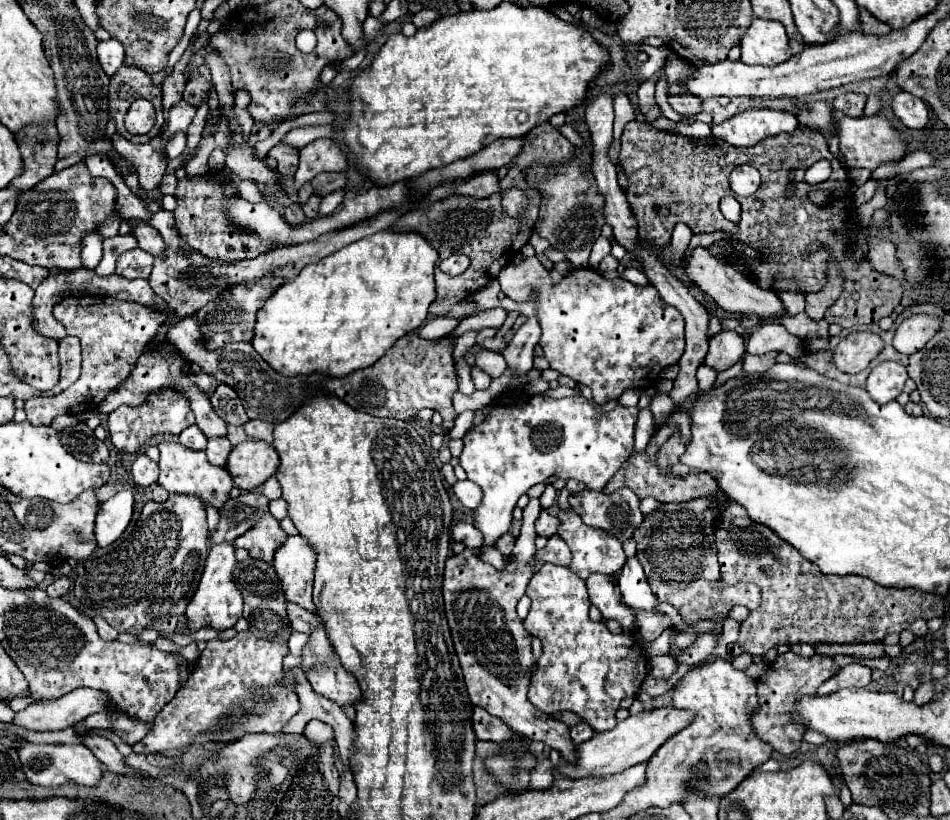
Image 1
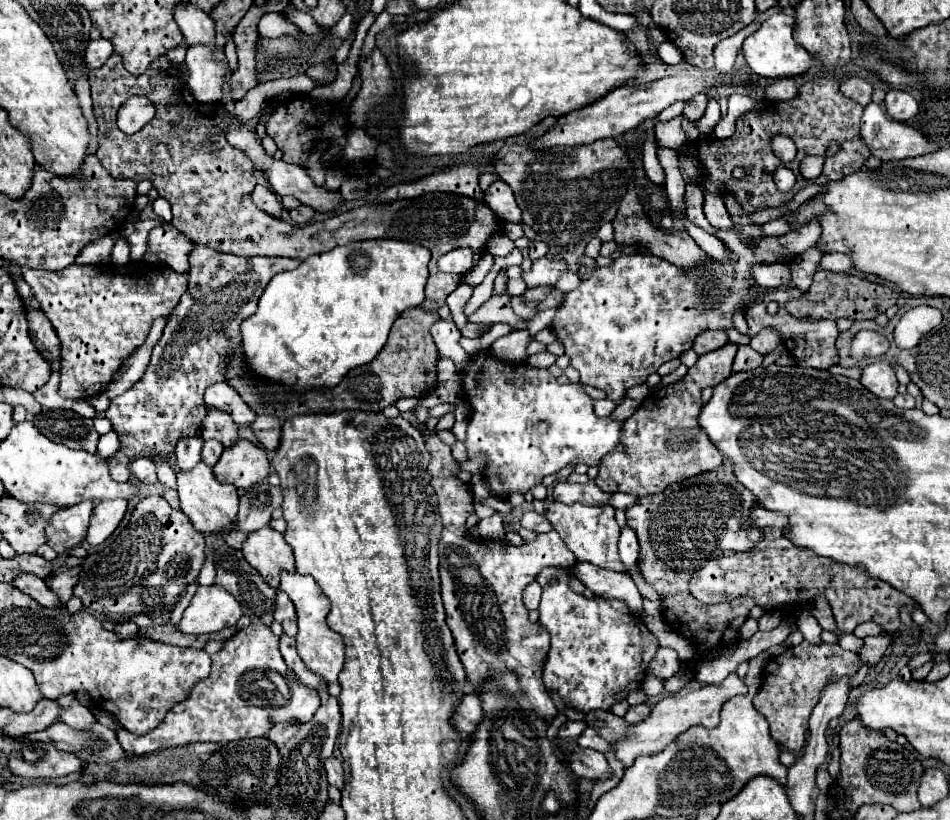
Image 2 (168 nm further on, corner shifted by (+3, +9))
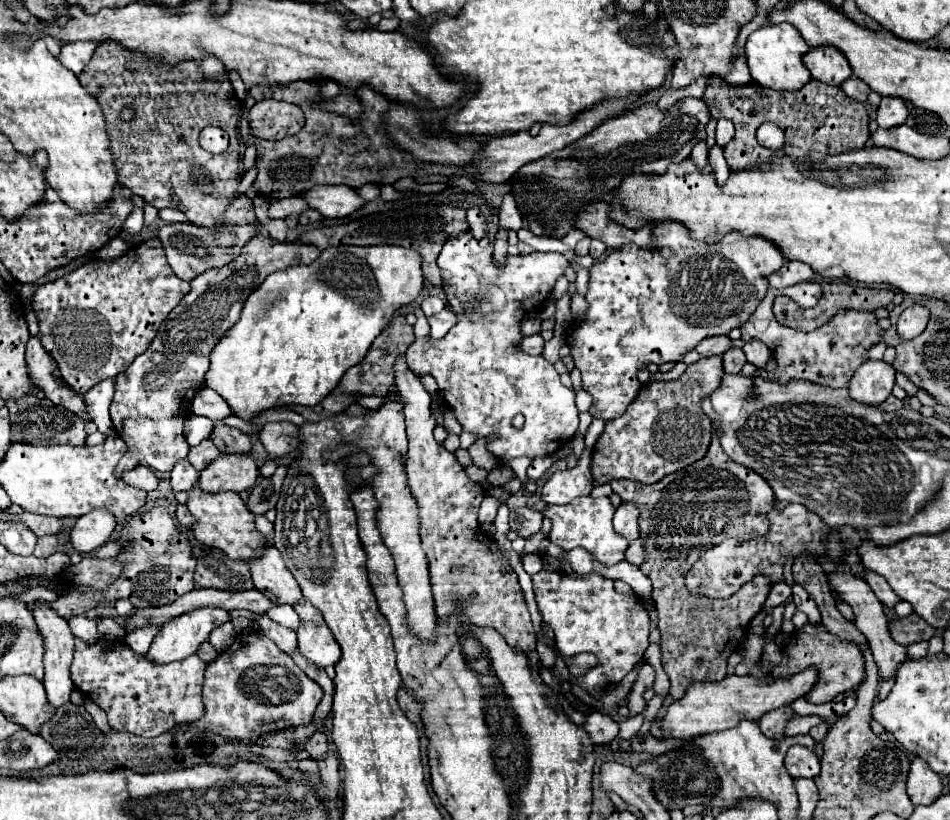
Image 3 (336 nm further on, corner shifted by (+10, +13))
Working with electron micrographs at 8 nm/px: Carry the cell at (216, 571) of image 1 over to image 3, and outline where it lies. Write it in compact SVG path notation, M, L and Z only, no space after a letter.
M211 606L191 610L189 614L181 614L167 622L165 626L161 626L147 654L157 664L183 660L189 654L197 652L199 644L207 640L213 628L225 624L227 620L231 620L227 610Z

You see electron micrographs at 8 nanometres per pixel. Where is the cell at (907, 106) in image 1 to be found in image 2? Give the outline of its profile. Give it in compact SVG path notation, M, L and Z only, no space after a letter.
M890 88L886 92L884 106L888 116L896 122L908 122L918 114L918 102L906 90L898 90L898 88Z

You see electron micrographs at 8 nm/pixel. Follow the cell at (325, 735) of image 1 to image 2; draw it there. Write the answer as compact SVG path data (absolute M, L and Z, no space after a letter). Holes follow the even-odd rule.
M250 624L224 642L224 648L212 656L210 676L204 682L198 682L192 694L180 702L180 706L174 706L156 730L144 736L136 736L124 728L118 728L118 742L128 754L142 756L156 750L196 742L228 744L240 738L268 736L270 728L284 720L310 722L320 706L318 692L304 686L296 678L286 676L294 676L294 672L288 670L278 650L278 636L274 636L272 630L264 624ZM282 692L290 692L290 698L284 706Z

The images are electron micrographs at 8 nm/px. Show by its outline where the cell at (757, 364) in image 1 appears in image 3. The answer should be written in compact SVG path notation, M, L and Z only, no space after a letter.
M729 348L725 354L723 354L723 368L727 374L735 374L735 372L741 372L743 364L745 364L745 352L741 348Z

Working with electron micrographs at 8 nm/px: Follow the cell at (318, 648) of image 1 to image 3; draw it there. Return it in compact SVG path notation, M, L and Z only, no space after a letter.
M305 600L293 604L293 608L301 618L301 626L297 630L299 652L317 668L333 666L341 658L341 650L331 630L325 626L321 612Z

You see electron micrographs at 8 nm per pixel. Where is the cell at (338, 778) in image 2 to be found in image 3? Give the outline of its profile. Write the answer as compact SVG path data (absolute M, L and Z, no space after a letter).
M323 732L319 734L313 734L309 738L309 744L307 744L307 752L313 760L325 760L327 758L327 752L329 752L329 746L327 746L327 738Z

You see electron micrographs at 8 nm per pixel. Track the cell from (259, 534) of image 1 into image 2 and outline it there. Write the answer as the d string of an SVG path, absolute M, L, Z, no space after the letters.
M270 526L250 532L242 552L246 562L256 568L270 586L280 586L280 572L294 572L292 548L284 542L284 536Z

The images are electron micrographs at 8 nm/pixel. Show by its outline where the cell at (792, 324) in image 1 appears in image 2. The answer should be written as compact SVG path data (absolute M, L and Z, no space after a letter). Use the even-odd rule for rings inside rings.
M790 286L790 288L778 288L778 290L772 290L768 294L764 294L762 300L758 300L756 304L752 304L748 310L746 310L746 322L748 322L748 336L756 336L762 328L772 328L780 334L784 346L788 348L788 352L798 360L798 366L806 366L806 368L818 368L818 370L826 370L834 364L838 364L838 352L836 352L836 336L838 336L838 330L836 330L836 322L832 320L798 320L794 316L790 316L784 308L786 300L788 298L800 298L804 296L802 290ZM770 302L776 302L778 304L778 312L776 314L768 314L768 304Z

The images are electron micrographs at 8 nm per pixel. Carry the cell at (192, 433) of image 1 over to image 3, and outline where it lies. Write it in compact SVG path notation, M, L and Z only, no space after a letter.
M181 460L177 462L177 466L173 466L171 470L171 488L175 492L179 490L189 490L199 478L199 472L187 462L187 460Z

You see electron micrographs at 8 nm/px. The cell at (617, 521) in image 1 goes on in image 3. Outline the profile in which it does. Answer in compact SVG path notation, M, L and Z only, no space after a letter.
M585 450L575 468L555 472L545 482L541 488L541 500L547 504L567 504L577 496L587 496L591 488L591 452Z

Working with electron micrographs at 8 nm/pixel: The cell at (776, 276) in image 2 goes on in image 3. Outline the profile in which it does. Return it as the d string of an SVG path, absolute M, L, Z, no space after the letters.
M789 260L777 272L773 272L769 276L769 286L771 288L787 288L787 286L793 286L793 284L799 284L799 282L807 282L813 276L815 276L815 272L809 264Z

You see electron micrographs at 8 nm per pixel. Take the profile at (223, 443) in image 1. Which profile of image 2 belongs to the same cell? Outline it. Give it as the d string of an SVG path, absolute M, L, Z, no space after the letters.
M206 440L206 442L204 442L204 448L202 448L202 460L204 460L208 466L214 466L214 464L218 462L222 450L224 450L224 448L220 446L220 442L216 442L216 440Z

